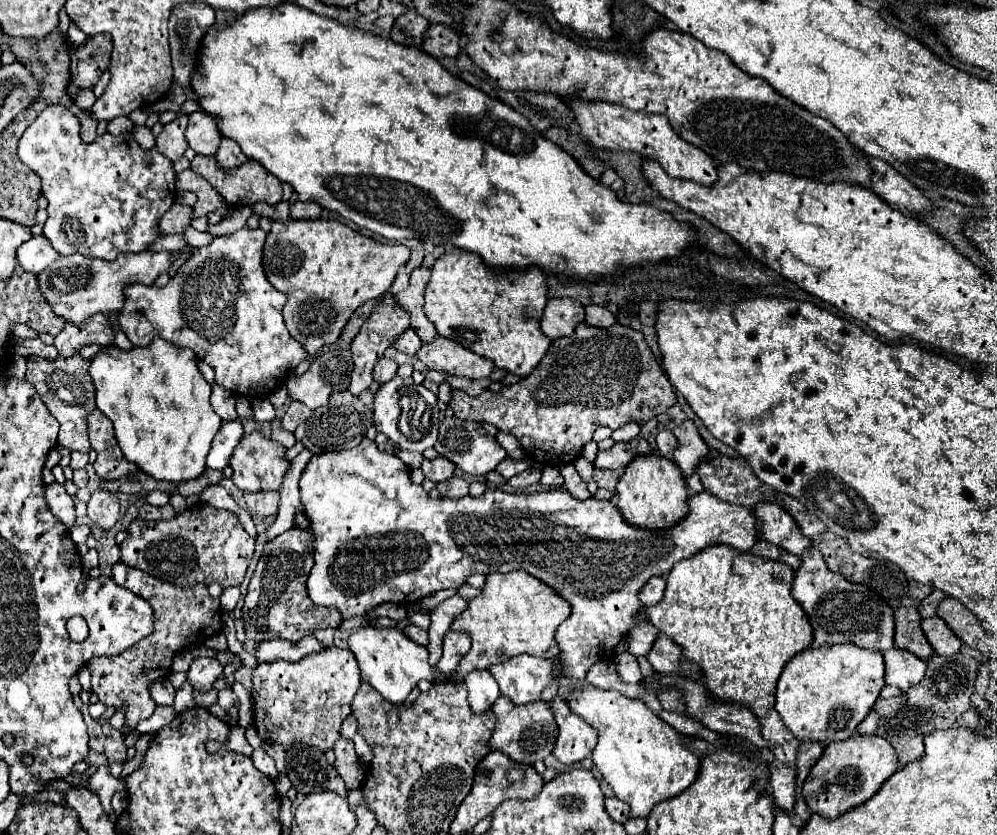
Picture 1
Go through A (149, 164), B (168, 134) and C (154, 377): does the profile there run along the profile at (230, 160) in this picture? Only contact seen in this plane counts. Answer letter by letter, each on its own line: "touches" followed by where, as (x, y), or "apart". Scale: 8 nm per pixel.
A: apart
B: apart
C: apart

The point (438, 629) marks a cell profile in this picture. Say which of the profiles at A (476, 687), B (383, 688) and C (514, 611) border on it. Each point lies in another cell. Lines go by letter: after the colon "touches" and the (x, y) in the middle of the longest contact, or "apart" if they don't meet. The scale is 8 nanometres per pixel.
A: apart
B: touches (428, 659)
C: touches (460, 614)

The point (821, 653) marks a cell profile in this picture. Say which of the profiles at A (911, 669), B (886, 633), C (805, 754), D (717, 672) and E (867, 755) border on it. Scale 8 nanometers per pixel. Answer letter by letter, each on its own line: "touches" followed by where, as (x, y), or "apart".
A: touches (884, 666)
B: touches (846, 642)
C: touches (813, 741)
D: touches (775, 696)
E: touches (840, 740)

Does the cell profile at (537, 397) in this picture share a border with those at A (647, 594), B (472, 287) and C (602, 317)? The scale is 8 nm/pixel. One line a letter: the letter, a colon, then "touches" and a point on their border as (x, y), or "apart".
A: apart
B: touches (540, 360)
C: touches (598, 326)

